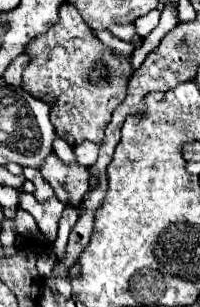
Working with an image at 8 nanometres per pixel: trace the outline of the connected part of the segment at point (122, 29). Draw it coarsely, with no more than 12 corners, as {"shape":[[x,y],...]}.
{"shape":[[113,24],[109,28],[113,36],[123,42],[143,44],[143,36],[135,32],[133,24]]}

